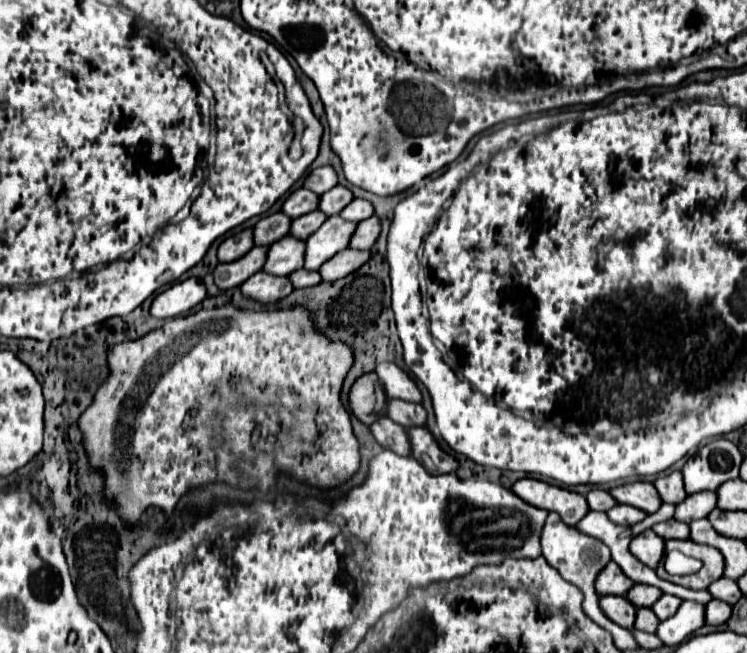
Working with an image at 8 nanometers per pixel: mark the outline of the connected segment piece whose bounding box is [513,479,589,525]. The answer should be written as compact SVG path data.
M537 479L517 481L513 485L513 493L535 507L559 513L567 525L577 525L589 513L589 505L583 495Z

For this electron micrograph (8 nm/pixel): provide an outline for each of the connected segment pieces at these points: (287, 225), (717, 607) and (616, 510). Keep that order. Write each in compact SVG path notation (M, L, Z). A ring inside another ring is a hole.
M273 213L269 217L263 217L257 225L255 225L255 245L271 245L275 241L279 241L281 237L285 237L291 229L291 219L287 215Z
M713 599L711 603L707 603L707 625L723 625L729 621L731 617L731 605L727 605L725 601Z
M617 505L617 507L613 507L607 515L609 515L609 519L611 519L613 523L617 523L617 525L627 525L627 527L633 527L635 523L639 523L639 521L643 521L643 519L647 517L641 509L631 507L631 505Z

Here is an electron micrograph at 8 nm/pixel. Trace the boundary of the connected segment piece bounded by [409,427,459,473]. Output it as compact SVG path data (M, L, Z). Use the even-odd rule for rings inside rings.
M425 427L409 429L409 439L413 447L413 457L429 473L455 473L459 469L459 461L447 455Z

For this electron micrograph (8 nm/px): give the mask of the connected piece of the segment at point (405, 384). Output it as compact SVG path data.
M381 363L375 369L375 373L383 379L385 393L389 399L403 399L403 401L411 401L411 403L423 401L423 395L419 391L419 387L415 385L415 381L403 369L399 369L395 363Z

